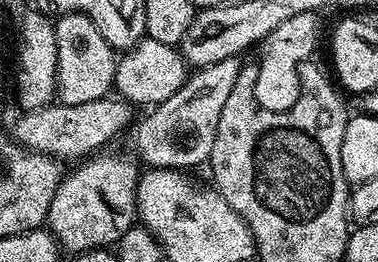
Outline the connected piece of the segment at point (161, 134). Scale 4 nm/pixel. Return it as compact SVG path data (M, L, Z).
M228 57L214 65L200 66L196 71L190 72L185 78L183 87L171 95L171 99L163 99L163 103L152 106L148 110L149 117L145 117L141 122L138 120L137 138L133 145L141 152L140 160L146 166L155 169L180 169L182 171L192 170L192 165L204 166L211 155L211 147L215 143L215 135L219 127L217 115L223 111L223 103L227 103L227 95L231 95L231 87L235 83L239 72L237 57Z

